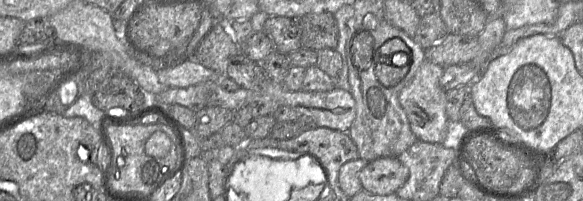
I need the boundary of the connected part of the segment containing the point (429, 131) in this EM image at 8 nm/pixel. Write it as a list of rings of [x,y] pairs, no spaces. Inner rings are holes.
[[[425,59],[411,82],[399,93],[399,102],[404,109],[412,132],[418,140],[443,144],[462,129],[461,123],[451,123],[446,114],[446,91],[440,86],[444,67]]]

